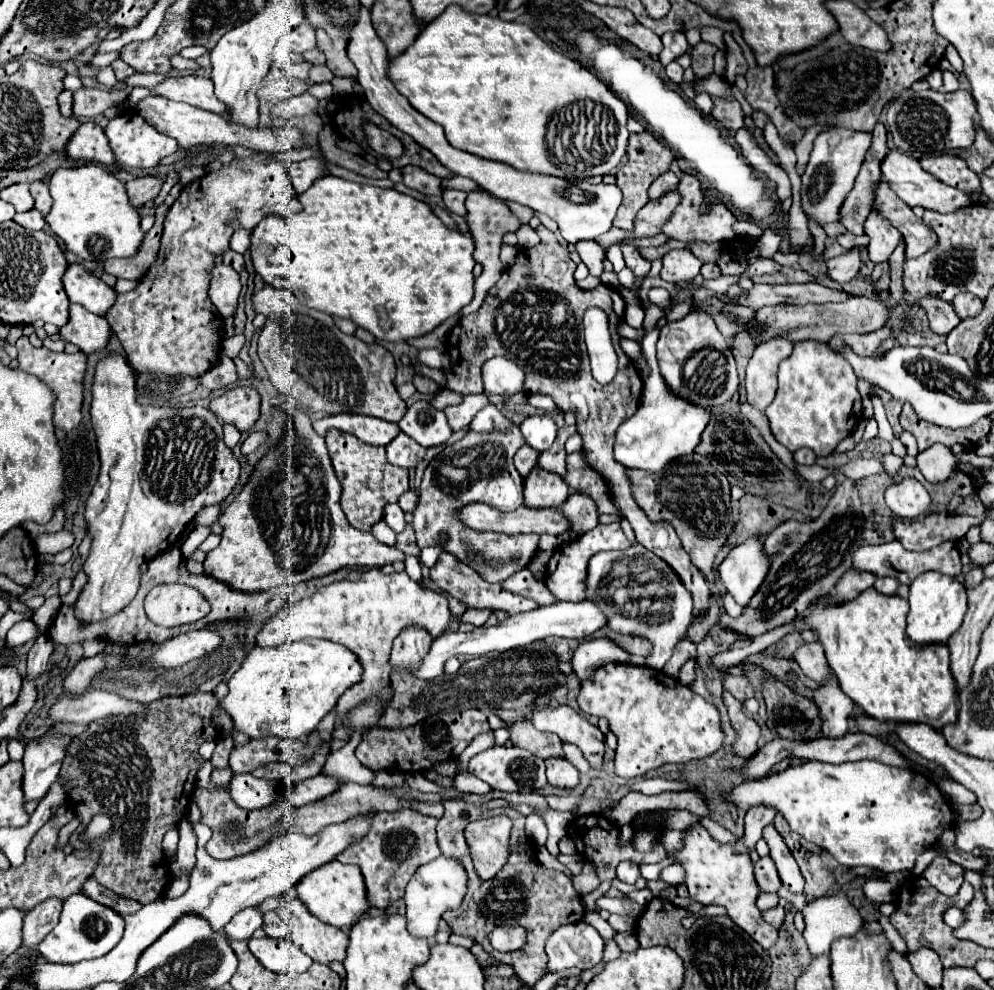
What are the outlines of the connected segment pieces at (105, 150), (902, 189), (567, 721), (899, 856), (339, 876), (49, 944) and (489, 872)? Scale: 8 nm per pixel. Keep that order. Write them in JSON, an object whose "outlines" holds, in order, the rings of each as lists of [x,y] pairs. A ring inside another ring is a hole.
{"outlines":[[[[84,122],[66,142],[66,152],[72,158],[88,158],[102,164],[112,164],[114,156],[110,152],[104,130],[96,122]]],[[[890,150],[880,162],[880,170],[882,170],[882,180],[886,180],[888,186],[896,192],[896,196],[904,200],[908,206],[922,206],[922,208],[930,208],[936,212],[952,212],[954,208],[970,204],[968,196],[962,190],[942,184],[940,180],[930,176],[926,170],[922,170],[918,160],[912,154]]],[[[548,704],[536,708],[530,720],[538,730],[554,732],[562,742],[576,744],[592,768],[602,768],[604,734],[598,726],[580,716],[580,712],[576,712],[568,704],[560,704],[556,708]]],[[[872,760],[844,762],[838,766],[824,762],[804,762],[800,766],[790,766],[782,772],[768,774],[760,780],[746,780],[738,786],[732,786],[730,790],[724,790],[722,796],[726,802],[732,802],[742,810],[750,810],[754,806],[778,810],[794,832],[828,850],[840,864],[848,868],[868,866],[882,872],[912,870],[916,858],[940,840],[940,832],[952,828],[952,808],[944,794],[940,796],[940,790],[930,778],[926,778],[924,784],[924,776],[920,772],[894,768]]],[[[330,860],[330,864],[322,864],[322,868],[314,868],[310,876],[304,876],[298,882],[296,890],[298,890],[298,898],[306,904],[310,912],[314,912],[314,916],[340,928],[344,926],[350,928],[350,924],[370,908],[370,904],[366,904],[366,888],[362,884],[362,874],[358,872],[358,866],[342,864],[338,860]]],[[[76,892],[62,900],[62,914],[58,926],[40,942],[40,954],[54,964],[74,964],[80,960],[100,958],[108,954],[122,938],[124,920],[112,908],[94,902],[82,892]]],[[[502,814],[492,818],[480,818],[468,824],[466,838],[478,876],[494,876],[494,872],[498,872],[498,868],[506,864],[510,856],[510,828],[512,820]]]]}

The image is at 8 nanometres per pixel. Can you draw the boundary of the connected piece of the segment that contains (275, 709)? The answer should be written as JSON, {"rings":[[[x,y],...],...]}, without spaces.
{"rings":[[[298,640],[278,648],[254,646],[242,666],[228,680],[228,694],[220,708],[232,718],[236,730],[258,740],[266,736],[308,736],[336,706],[338,696],[362,676],[358,658],[330,640]]]}

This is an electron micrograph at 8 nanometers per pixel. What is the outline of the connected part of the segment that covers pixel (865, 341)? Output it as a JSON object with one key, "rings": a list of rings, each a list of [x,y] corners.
{"rings":[[[884,326],[876,332],[870,332],[866,336],[832,336],[828,340],[830,348],[838,348],[838,344],[850,344],[850,348],[854,348],[854,352],[862,354],[862,356],[870,356],[872,352],[876,352],[880,348],[880,344],[892,334],[892,328]]]}

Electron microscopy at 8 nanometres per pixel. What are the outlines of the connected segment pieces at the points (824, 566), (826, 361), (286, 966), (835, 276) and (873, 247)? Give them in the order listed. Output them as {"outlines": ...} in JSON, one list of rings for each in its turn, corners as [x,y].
{"outlines":[[[[886,470],[862,480],[846,478],[840,486],[836,486],[830,504],[816,520],[788,520],[768,534],[762,546],[768,552],[770,570],[760,590],[748,602],[742,616],[730,618],[728,614],[720,614],[718,626],[748,638],[784,626],[800,616],[814,598],[824,596],[834,588],[842,574],[852,568],[852,554],[862,544],[882,544],[896,540],[892,528],[896,516],[890,512],[890,508],[886,508],[882,496],[886,484],[890,484]]],[[[796,342],[794,352],[780,362],[778,392],[766,410],[776,440],[790,448],[790,452],[806,446],[818,456],[832,454],[838,442],[846,438],[862,418],[862,402],[856,382],[858,380],[846,360],[828,350],[824,342]]],[[[250,938],[248,948],[258,962],[272,972],[306,972],[312,964],[312,958],[306,956],[290,938]]],[[[850,250],[844,256],[836,256],[826,260],[828,266],[828,278],[832,278],[838,284],[850,282],[852,278],[856,278],[856,274],[860,272],[860,258],[858,258],[858,250]]],[[[870,210],[864,222],[864,232],[870,238],[870,244],[868,244],[870,260],[874,264],[888,260],[890,252],[898,246],[898,240],[900,240],[900,232],[890,224],[890,220],[880,216],[876,210]]]]}

